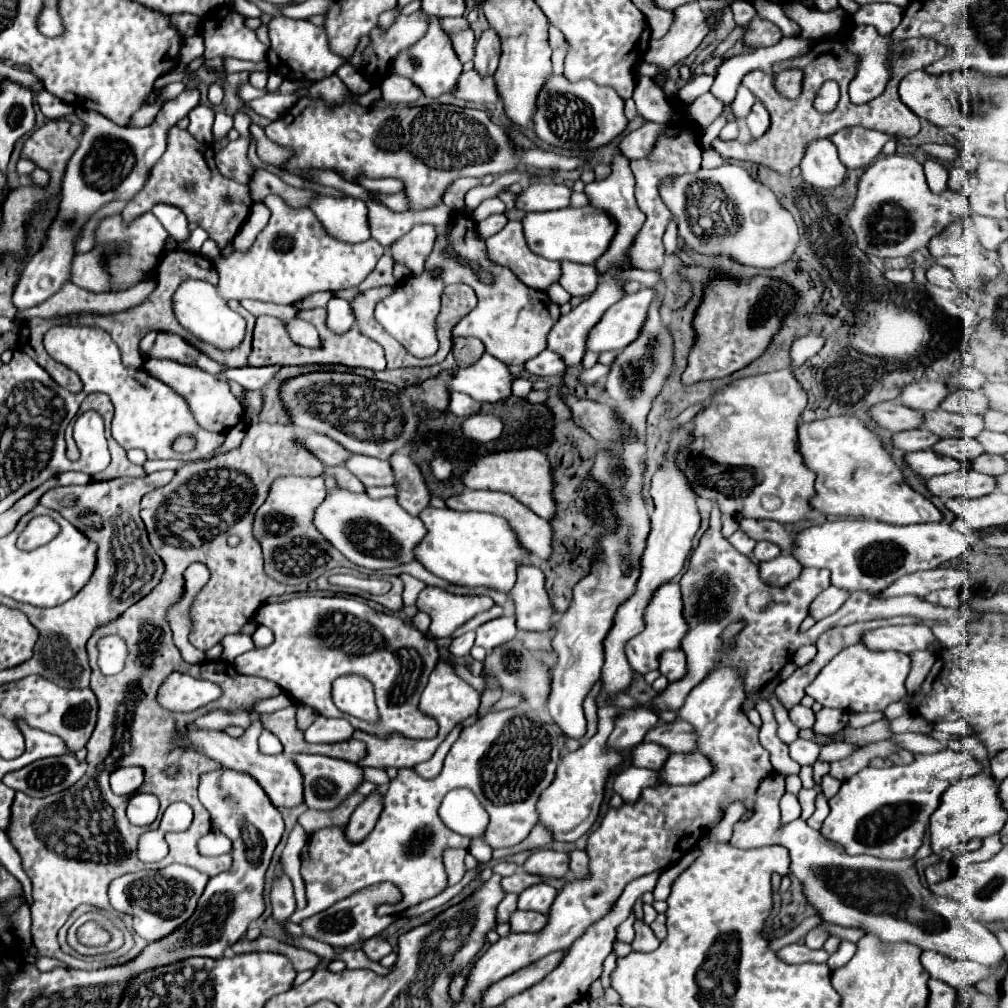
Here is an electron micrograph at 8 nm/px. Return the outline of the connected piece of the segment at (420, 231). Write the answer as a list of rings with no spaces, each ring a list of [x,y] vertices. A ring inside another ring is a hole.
[[[418,224],[404,234],[404,242],[394,242],[390,246],[390,256],[396,264],[408,266],[412,274],[420,274],[424,272],[424,258],[430,254],[434,240],[436,228],[430,224]]]

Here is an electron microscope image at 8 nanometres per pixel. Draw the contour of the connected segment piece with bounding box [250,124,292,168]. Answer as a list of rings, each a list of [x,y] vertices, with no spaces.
[[[252,124],[250,134],[256,138],[256,154],[264,166],[280,168],[284,166],[284,162],[288,162],[288,158],[292,158],[292,154],[288,154],[288,150],[284,150],[282,146],[276,146],[276,142],[268,142],[268,136],[264,136],[264,130],[260,126]]]

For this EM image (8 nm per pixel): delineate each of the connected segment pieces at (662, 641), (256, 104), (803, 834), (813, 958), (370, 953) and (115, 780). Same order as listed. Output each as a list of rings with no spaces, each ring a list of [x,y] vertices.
[[[666,582],[652,594],[652,602],[648,602],[648,610],[644,610],[644,630],[636,634],[636,638],[630,638],[624,646],[628,664],[640,672],[646,674],[654,668],[658,668],[658,656],[664,650],[676,650],[680,648],[680,640],[684,638],[688,626],[682,618],[682,598],[680,598],[680,586],[676,582]]]
[[[264,94],[256,100],[250,100],[248,108],[268,120],[278,120],[296,104],[296,100],[298,98],[294,94]]]
[[[770,774],[758,788],[756,808],[752,816],[746,822],[736,822],[734,834],[730,844],[736,848],[748,848],[748,846],[770,846],[770,844],[782,844],[790,850],[790,870],[792,874],[804,884],[804,894],[808,896],[810,904],[818,910],[822,920],[840,924],[840,926],[860,926],[868,934],[876,934],[886,942],[914,942],[922,950],[934,950],[948,958],[956,960],[972,960],[984,966],[994,966],[1004,958],[1004,950],[998,942],[998,938],[978,920],[974,920],[964,908],[960,908],[956,902],[932,894],[928,888],[920,884],[920,878],[914,870],[914,860],[880,860],[874,856],[850,856],[844,852],[844,848],[836,842],[826,840],[818,830],[812,830],[804,820],[790,822],[786,826],[780,824],[780,808],[778,800],[784,794],[786,776],[782,774]]]
[[[788,944],[782,950],[776,952],[780,960],[788,964],[804,964],[804,962],[826,962],[828,954],[826,950],[810,950],[802,944]]]
[[[376,936],[376,938],[370,938],[370,940],[364,942],[364,952],[370,960],[378,962],[380,958],[384,958],[386,954],[392,952],[392,946],[382,936]]]
[[[118,768],[110,776],[112,792],[118,796],[130,796],[134,794],[144,782],[144,772],[140,768]]]

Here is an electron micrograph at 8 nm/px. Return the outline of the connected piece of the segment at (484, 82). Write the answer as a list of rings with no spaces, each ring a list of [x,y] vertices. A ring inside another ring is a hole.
[[[468,70],[460,74],[454,96],[466,102],[476,102],[476,104],[488,104],[498,100],[494,78],[482,78],[476,70]]]

